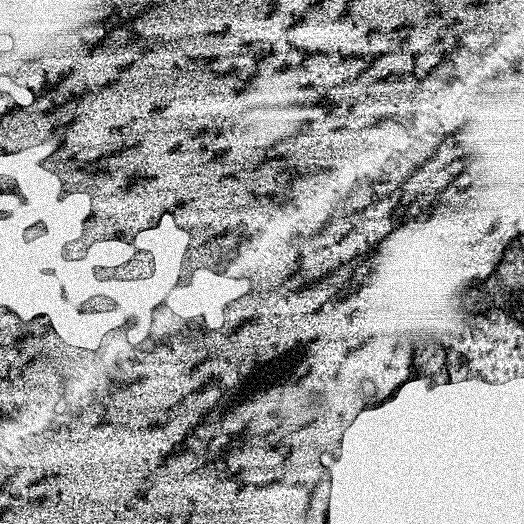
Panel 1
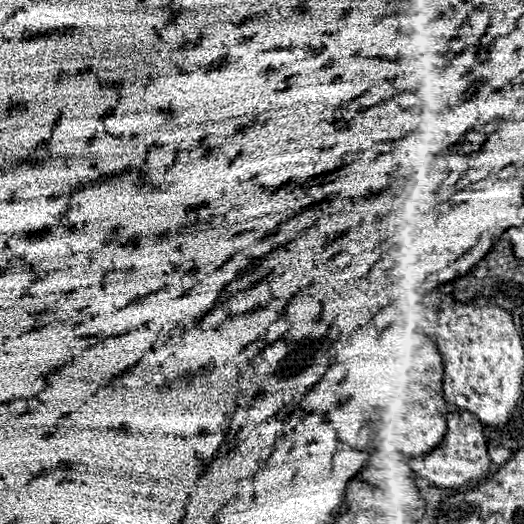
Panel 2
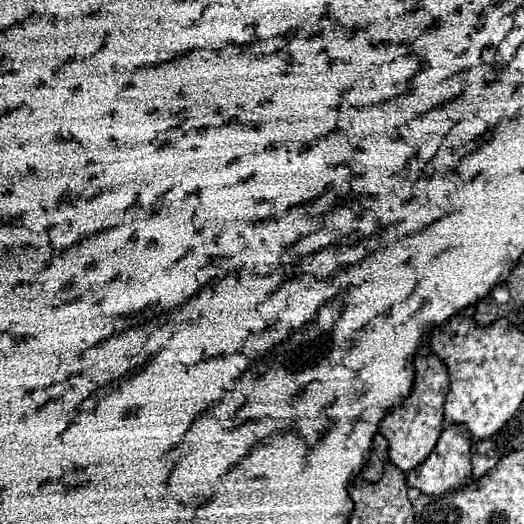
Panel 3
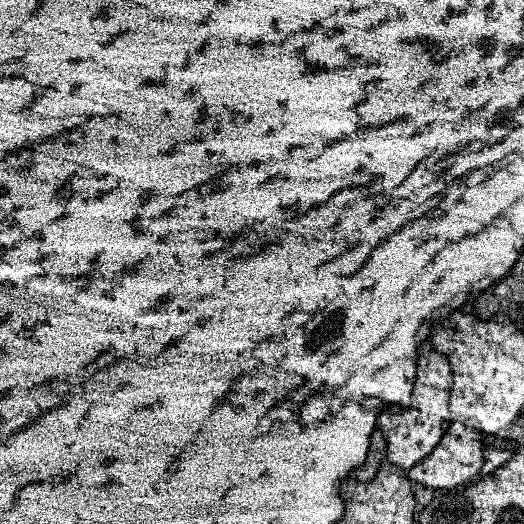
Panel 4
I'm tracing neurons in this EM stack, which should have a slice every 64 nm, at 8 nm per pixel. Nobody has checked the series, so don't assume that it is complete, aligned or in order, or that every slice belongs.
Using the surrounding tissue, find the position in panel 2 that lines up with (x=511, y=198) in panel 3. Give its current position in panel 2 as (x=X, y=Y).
(x=501, y=179)

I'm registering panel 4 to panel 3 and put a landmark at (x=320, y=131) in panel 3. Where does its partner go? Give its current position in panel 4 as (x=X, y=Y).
(x=325, y=138)

